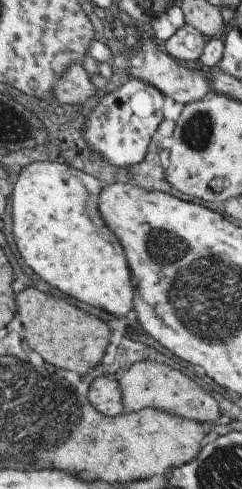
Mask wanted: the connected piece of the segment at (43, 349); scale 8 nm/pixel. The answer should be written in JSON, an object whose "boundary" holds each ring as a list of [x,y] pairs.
{"boundary":[[[28,287],[18,295],[18,311],[26,327],[24,339],[28,347],[36,349],[50,365],[70,369],[80,376],[86,375],[90,369],[101,363],[111,342],[113,332],[102,319],[84,313],[76,305],[56,295],[40,293],[34,287]]]}

